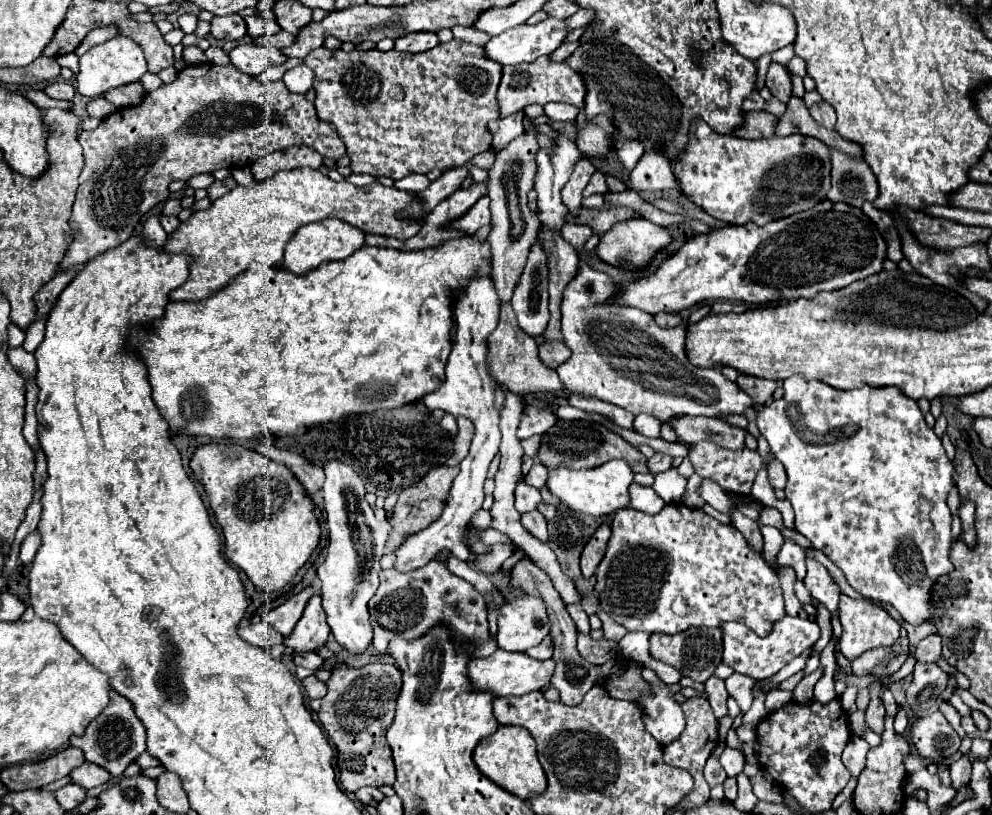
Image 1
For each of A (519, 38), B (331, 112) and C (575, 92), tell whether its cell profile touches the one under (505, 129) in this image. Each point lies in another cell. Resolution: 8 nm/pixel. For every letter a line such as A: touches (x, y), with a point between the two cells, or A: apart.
A: apart
B: touches (489, 131)
C: touches (511, 114)

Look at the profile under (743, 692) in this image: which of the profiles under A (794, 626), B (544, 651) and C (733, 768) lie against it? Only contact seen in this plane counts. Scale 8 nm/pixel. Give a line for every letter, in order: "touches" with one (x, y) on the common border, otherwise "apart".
A: touches (745, 675)
B: apart
C: apart

